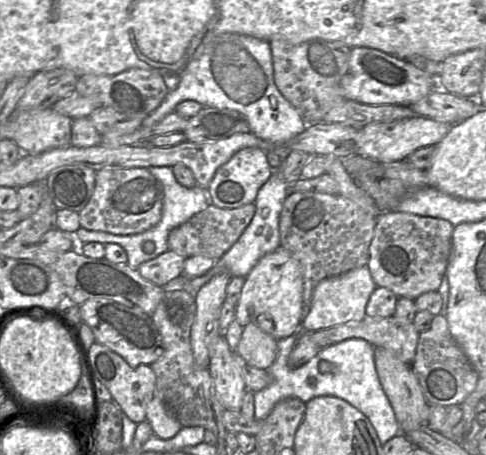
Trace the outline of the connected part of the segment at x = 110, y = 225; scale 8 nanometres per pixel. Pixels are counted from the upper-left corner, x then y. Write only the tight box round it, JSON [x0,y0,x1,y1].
[78,168,163,235]

